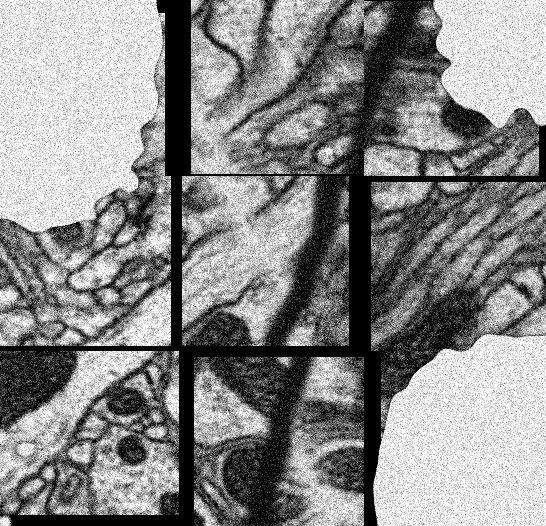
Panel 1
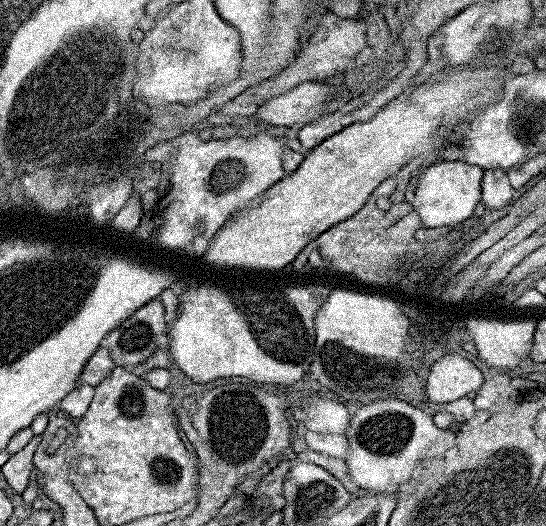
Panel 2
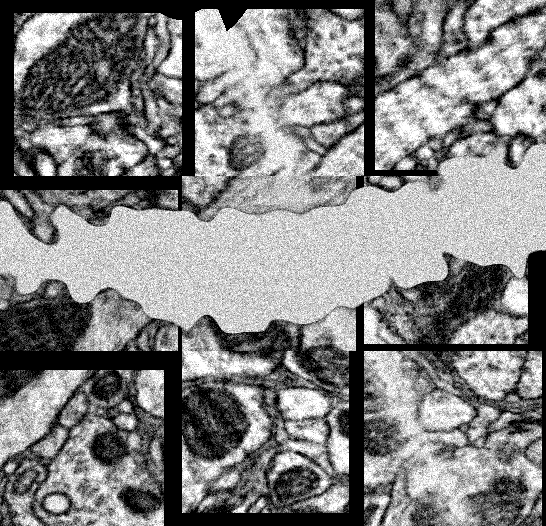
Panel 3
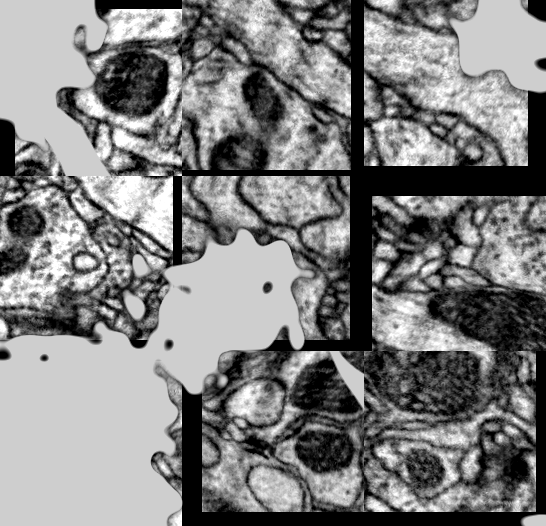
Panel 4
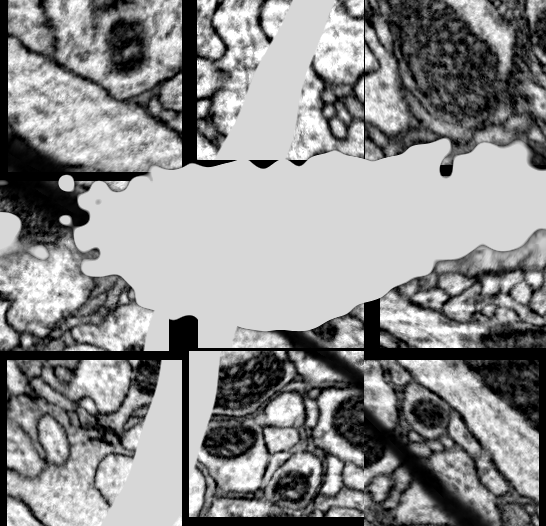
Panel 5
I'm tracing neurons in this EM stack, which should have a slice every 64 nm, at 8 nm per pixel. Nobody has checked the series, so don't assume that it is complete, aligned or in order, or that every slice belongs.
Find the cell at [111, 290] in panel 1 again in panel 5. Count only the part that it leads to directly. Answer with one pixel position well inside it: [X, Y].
[433, 299]

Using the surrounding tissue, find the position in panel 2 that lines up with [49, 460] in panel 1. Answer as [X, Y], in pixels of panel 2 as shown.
[43, 408]

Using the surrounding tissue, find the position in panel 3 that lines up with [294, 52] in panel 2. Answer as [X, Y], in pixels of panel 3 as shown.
[303, 51]

